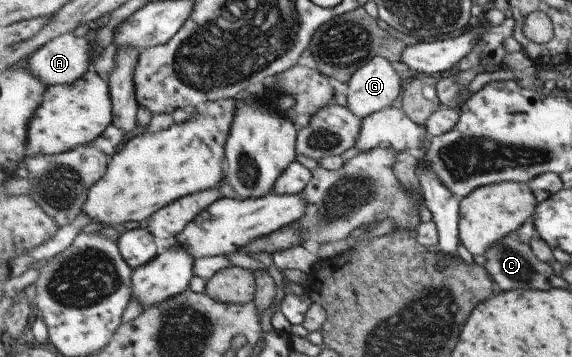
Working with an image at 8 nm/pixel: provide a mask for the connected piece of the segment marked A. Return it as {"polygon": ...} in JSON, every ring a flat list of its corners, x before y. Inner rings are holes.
{"polygon":[[63,34,37,50,25,65,48,87,72,84,92,70,90,44,94,49,94,41,89,34,82,38]]}

